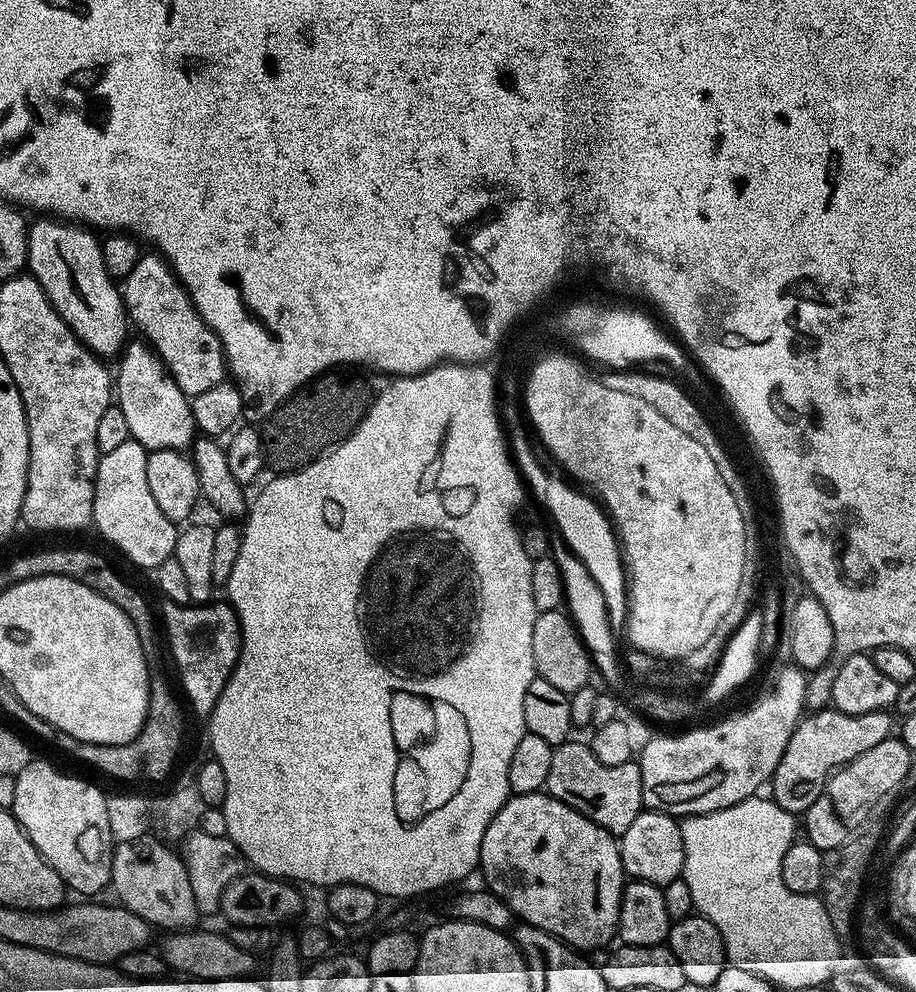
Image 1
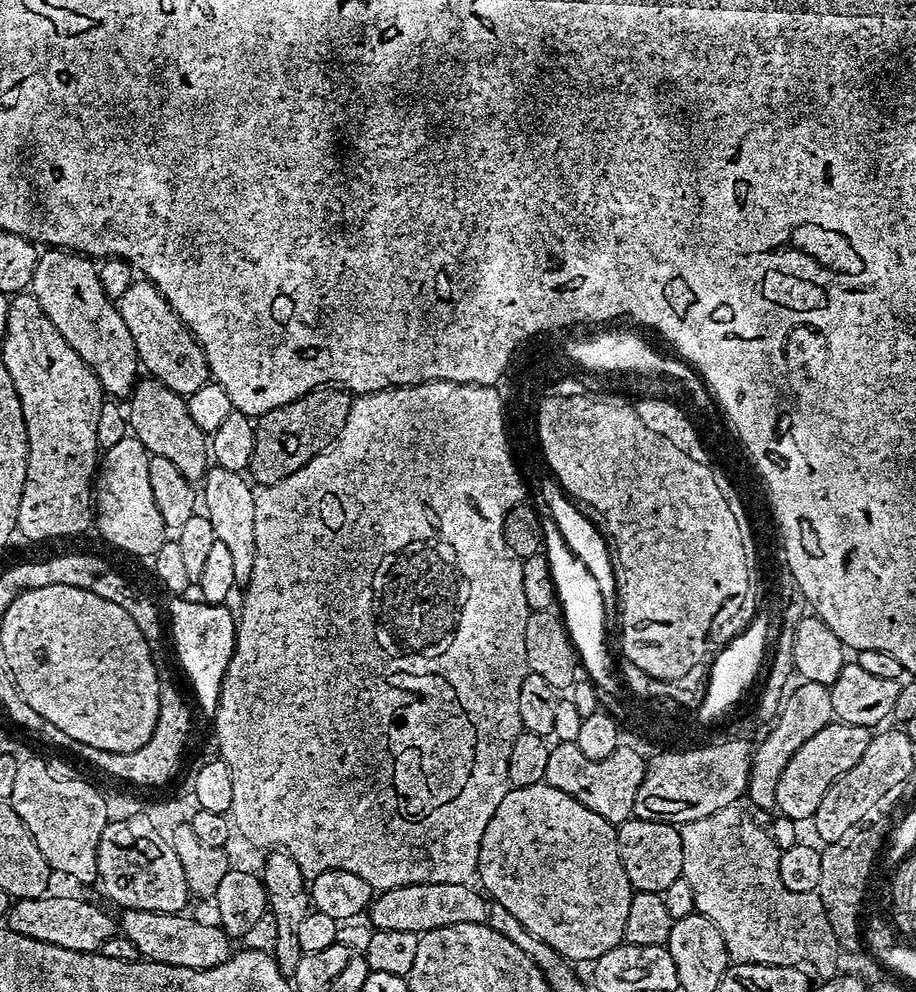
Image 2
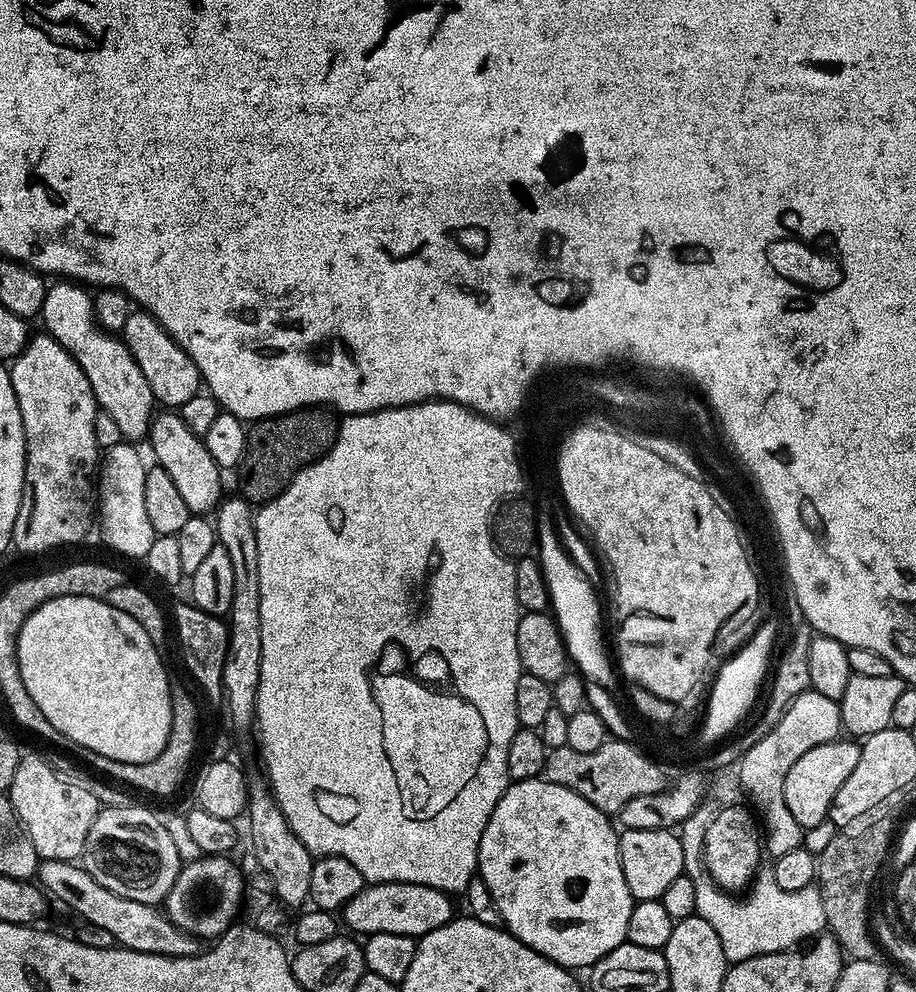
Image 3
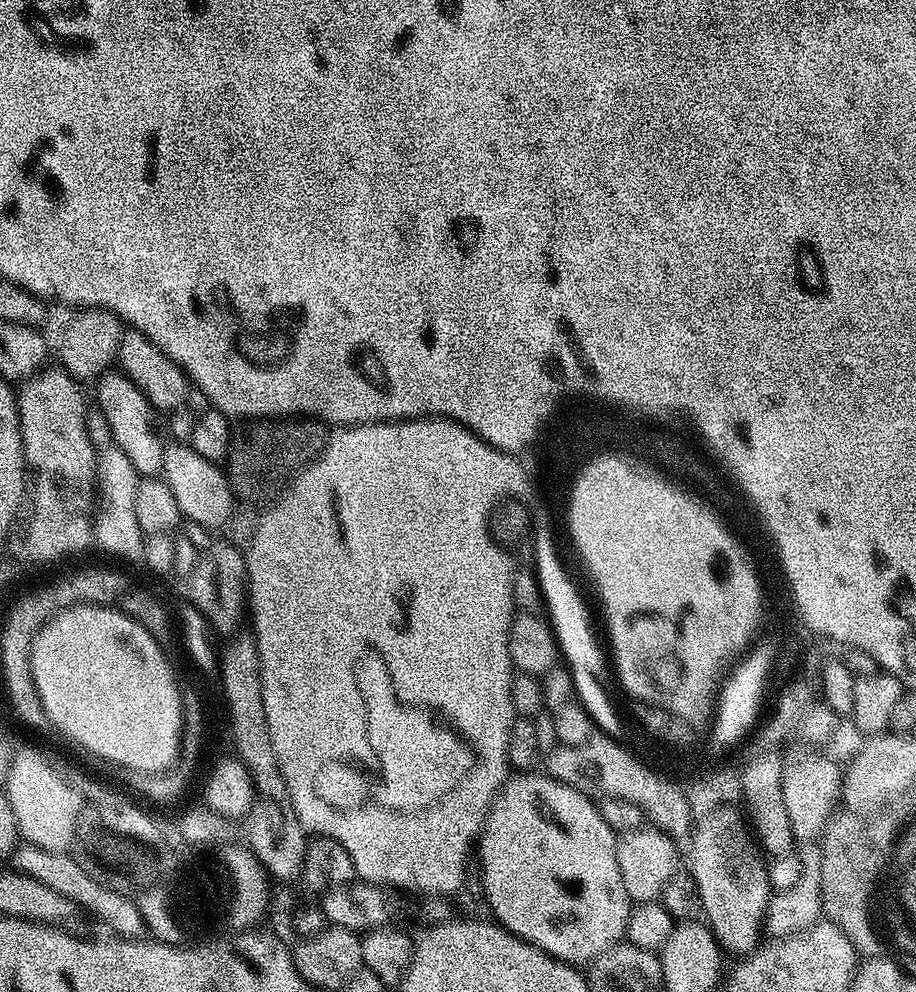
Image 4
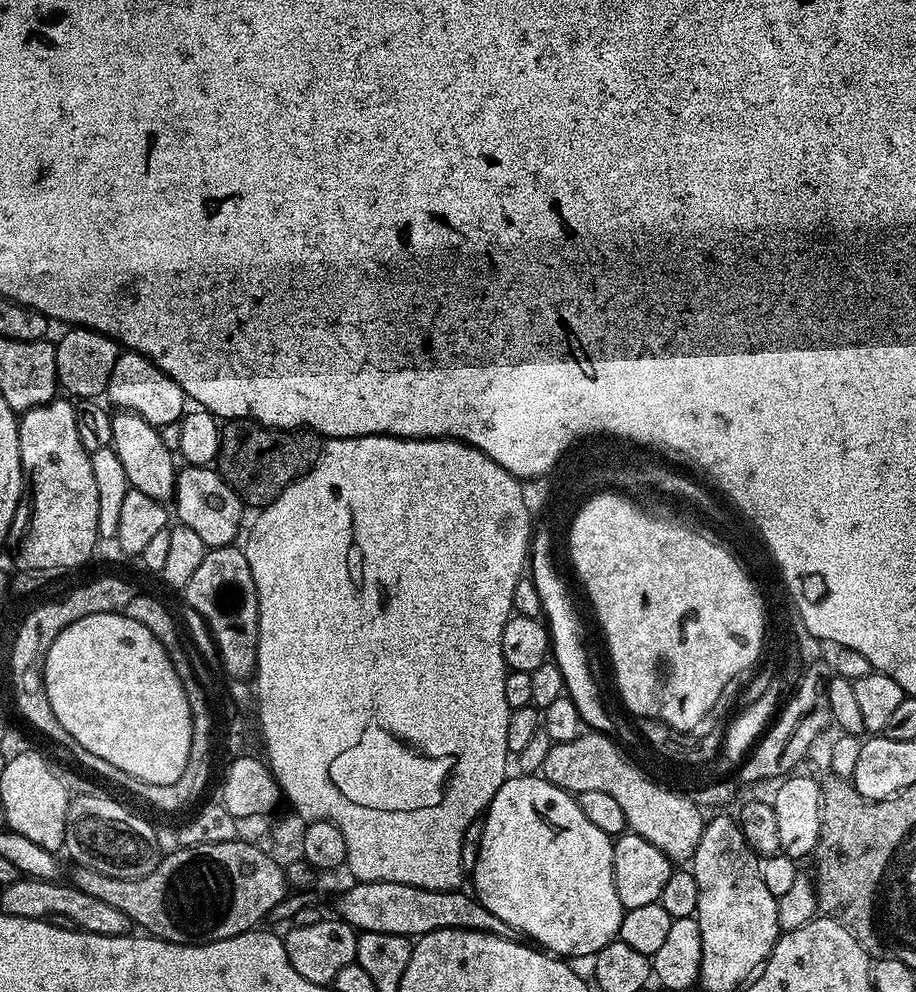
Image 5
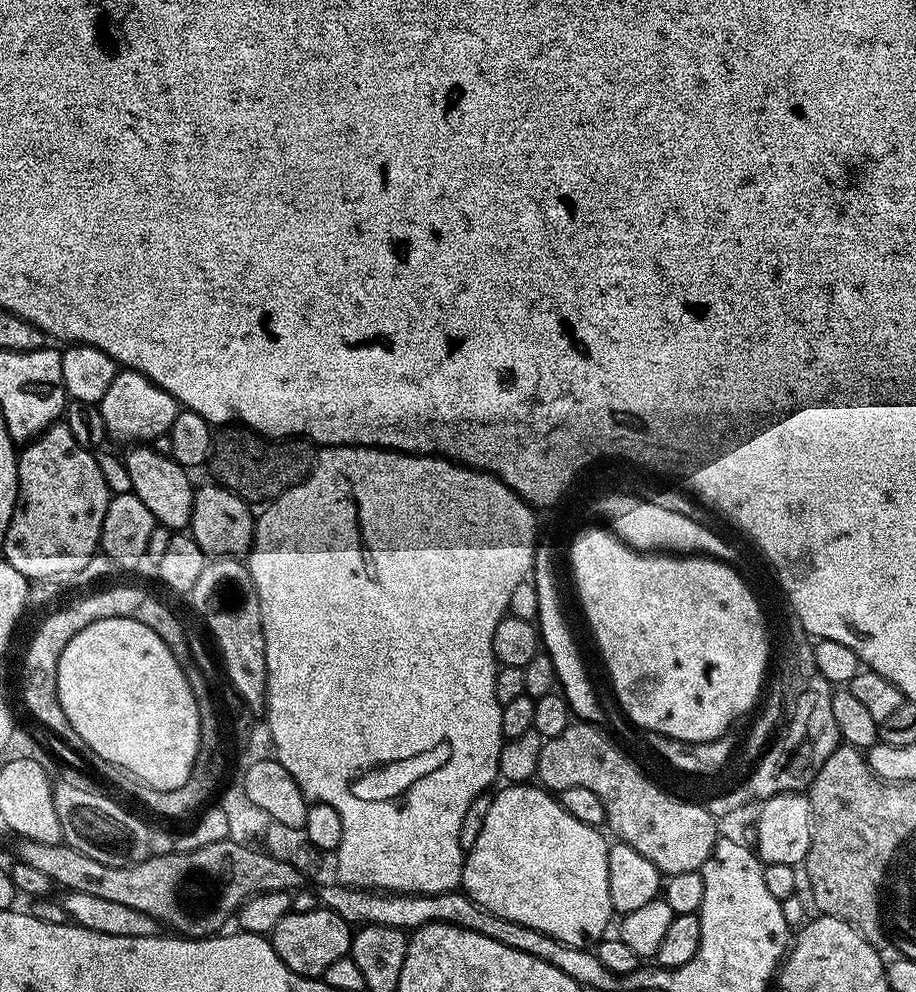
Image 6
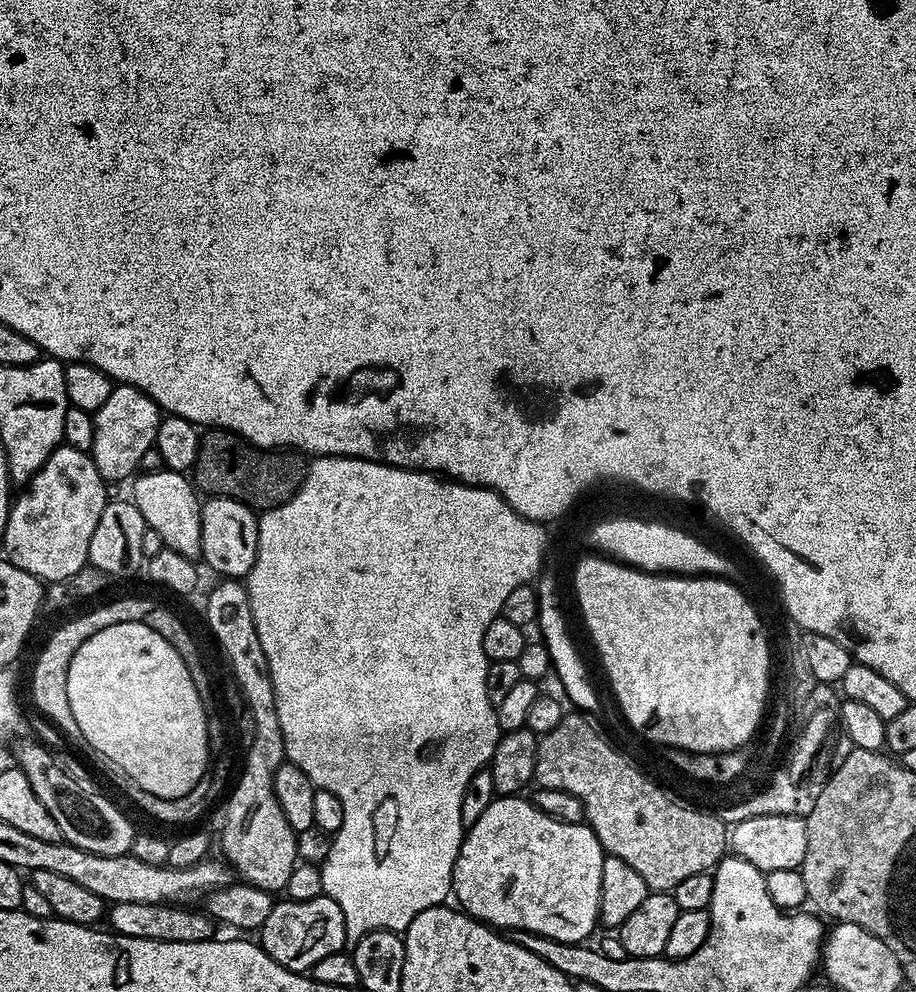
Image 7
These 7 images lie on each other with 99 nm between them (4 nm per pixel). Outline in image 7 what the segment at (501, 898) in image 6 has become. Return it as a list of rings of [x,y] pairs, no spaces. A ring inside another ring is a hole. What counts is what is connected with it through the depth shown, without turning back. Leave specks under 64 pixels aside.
[[[520,794],[497,795],[477,822],[464,833],[452,871],[451,895],[454,900],[456,896],[455,903],[469,916],[497,930],[526,930],[558,942],[584,944],[587,936],[598,928],[605,855],[587,823],[558,822],[550,818],[550,814],[542,814],[531,799]]]

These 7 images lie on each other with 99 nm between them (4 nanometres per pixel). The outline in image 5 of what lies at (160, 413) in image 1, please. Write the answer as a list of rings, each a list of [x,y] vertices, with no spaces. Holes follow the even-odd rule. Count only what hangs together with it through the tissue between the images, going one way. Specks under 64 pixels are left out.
[[[181,467],[176,473],[175,504],[175,519],[190,526],[190,530],[195,530],[208,548],[227,548],[237,543],[236,535],[240,532],[242,505],[232,487],[220,477],[215,467]]]

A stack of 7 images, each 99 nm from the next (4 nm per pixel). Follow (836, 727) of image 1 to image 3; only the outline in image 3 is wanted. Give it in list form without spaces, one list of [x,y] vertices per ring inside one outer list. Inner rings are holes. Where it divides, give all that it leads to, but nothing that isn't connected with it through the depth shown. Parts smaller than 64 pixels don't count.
[[[837,738],[807,750],[791,766],[785,780],[785,800],[787,809],[801,828],[807,830],[828,820],[830,802],[834,802],[834,794],[838,794],[842,782],[850,778],[850,773],[858,763],[859,753],[860,744],[855,739]]]

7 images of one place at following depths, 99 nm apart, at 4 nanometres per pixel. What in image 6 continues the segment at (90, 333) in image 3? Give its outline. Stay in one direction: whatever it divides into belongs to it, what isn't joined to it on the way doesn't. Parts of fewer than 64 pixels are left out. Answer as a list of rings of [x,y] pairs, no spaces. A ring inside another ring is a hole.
[[[132,446],[124,456],[124,468],[128,471],[127,487],[142,498],[146,510],[156,519],[157,525],[173,530],[184,530],[192,523],[192,497],[194,483],[189,469],[183,468],[171,456],[158,454],[150,446]]]

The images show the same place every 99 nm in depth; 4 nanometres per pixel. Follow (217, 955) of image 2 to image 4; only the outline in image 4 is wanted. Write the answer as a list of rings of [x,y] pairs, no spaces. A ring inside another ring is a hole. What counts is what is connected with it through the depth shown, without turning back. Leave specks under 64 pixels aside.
[[[21,843],[10,857],[11,867],[17,872],[26,874],[42,882],[42,886],[50,886],[57,894],[62,894],[74,902],[77,909],[89,912],[89,917],[97,916],[104,924],[113,928],[115,935],[120,938],[136,938],[145,931],[144,919],[140,913],[140,905],[131,895],[123,892],[115,892],[113,888],[102,886],[76,860],[75,856],[68,852],[51,852],[42,850],[33,844]]]

